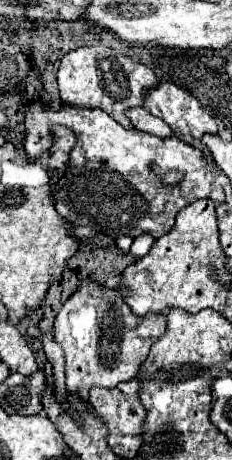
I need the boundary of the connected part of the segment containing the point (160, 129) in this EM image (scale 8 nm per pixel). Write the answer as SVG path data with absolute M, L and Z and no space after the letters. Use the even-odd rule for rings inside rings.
M138 106L138 108L128 108L128 110L126 110L126 116L130 118L132 126L134 126L136 130L140 130L140 132L148 132L148 134L158 136L158 138L164 138L164 136L170 138L170 136L174 136L172 130L170 130L170 126L168 126L164 120L152 116L152 114L150 114L148 110L144 110L142 106Z

